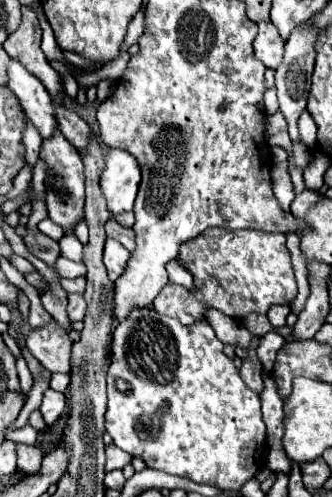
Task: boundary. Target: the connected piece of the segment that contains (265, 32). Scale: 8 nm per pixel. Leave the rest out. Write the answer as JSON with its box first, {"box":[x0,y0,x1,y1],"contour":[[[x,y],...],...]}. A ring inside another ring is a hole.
{"box":[253,23,285,69],"contour":[[[261,23],[259,25],[259,33],[253,41],[253,49],[255,49],[255,57],[261,63],[265,63],[265,67],[275,69],[281,63],[283,45],[285,45],[285,41],[281,39],[275,25],[271,25],[271,23]]]}

